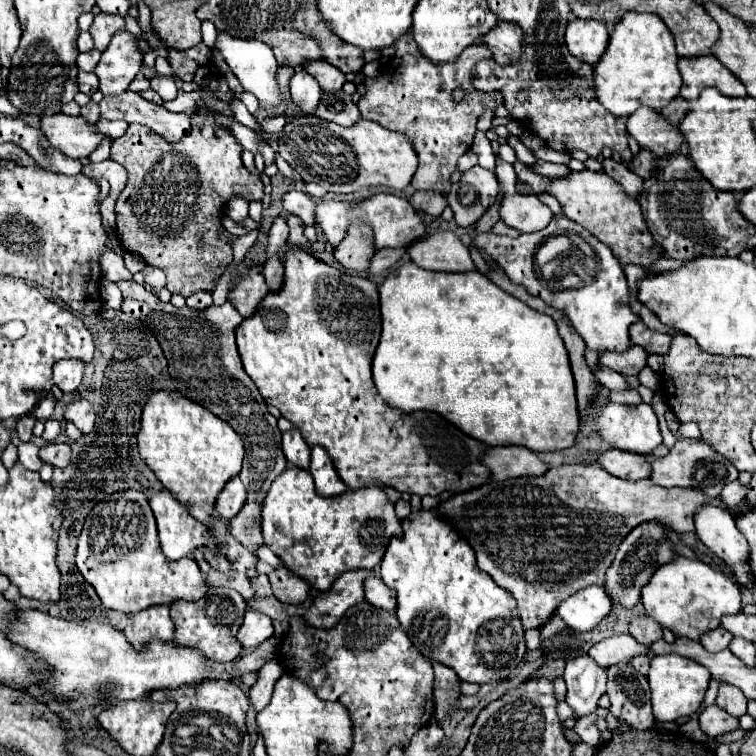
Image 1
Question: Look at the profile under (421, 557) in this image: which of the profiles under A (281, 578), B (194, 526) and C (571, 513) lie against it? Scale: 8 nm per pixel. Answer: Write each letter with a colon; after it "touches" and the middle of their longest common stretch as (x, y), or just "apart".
A: apart
B: apart
C: touches (481, 569)

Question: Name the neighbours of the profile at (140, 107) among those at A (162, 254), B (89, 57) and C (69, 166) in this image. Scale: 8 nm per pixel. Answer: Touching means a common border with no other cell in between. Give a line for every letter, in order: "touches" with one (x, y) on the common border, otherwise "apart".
A: touches (160, 134)
B: apart
C: apart

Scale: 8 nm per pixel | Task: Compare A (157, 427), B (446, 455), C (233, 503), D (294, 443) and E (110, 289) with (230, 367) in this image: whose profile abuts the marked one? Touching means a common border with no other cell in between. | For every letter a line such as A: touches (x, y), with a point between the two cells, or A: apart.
A: touches (220, 419)
B: touches (243, 365)
C: touches (245, 499)
D: touches (282, 449)
E: touches (122, 295)

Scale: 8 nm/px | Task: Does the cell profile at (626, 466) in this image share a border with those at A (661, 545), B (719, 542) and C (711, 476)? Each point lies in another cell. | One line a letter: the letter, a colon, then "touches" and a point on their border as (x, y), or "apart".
A: apart
B: apart
C: touches (650, 468)

